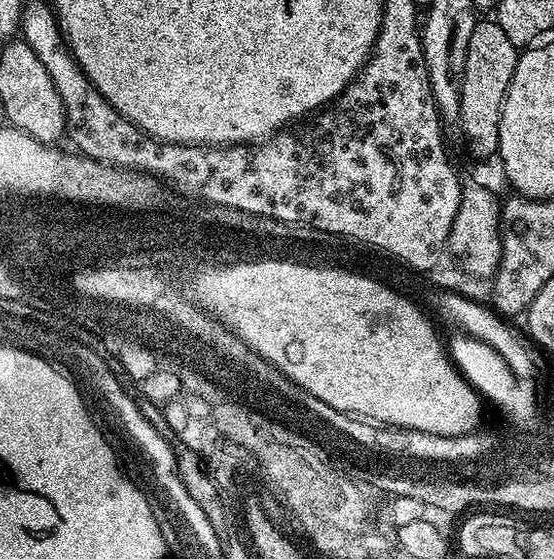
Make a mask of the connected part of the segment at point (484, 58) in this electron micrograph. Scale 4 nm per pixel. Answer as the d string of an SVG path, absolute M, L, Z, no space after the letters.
M487 17L476 22L472 37L469 39L468 53L465 54L463 80L460 85L460 115L458 130L463 130L467 147L479 159L487 159L499 150L499 118L503 102L513 77L520 52L505 37L505 29L494 18Z

